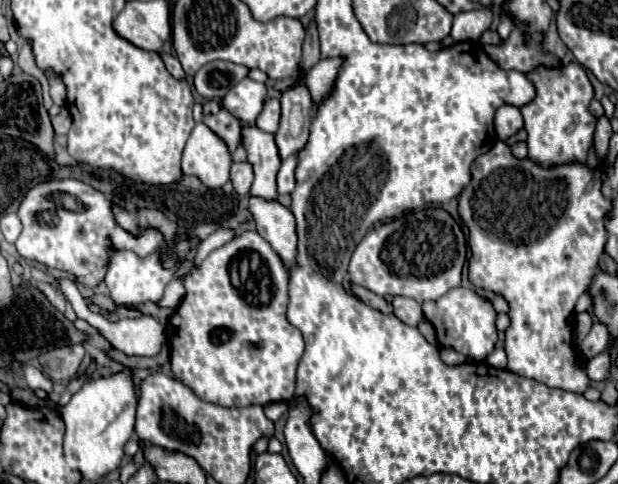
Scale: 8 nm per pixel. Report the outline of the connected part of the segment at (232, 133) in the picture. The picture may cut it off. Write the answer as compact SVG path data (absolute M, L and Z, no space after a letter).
M195 103L193 118L195 121L205 123L209 129L213 129L227 143L229 151L237 149L241 137L241 123L227 109L221 109L217 115L203 115L202 105Z

